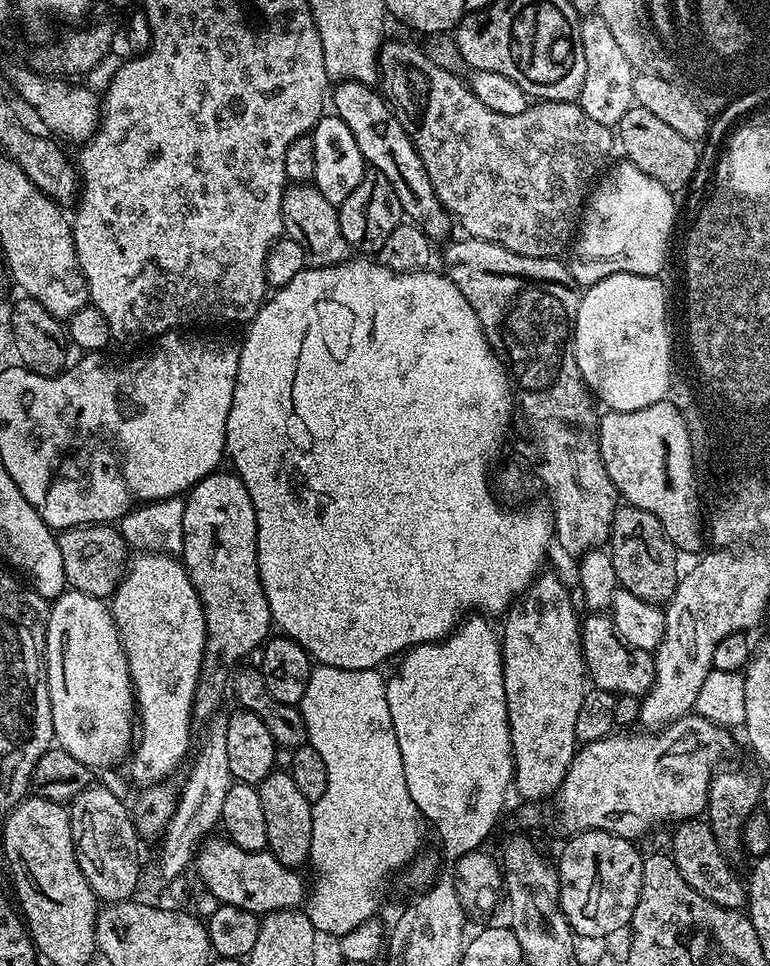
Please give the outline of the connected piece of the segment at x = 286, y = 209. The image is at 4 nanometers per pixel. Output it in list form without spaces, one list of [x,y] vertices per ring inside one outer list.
[[[311,182],[289,183],[285,187],[282,198],[282,222],[284,223],[284,236],[298,242],[298,246],[302,246],[302,254],[307,267],[325,268],[349,259],[350,249],[346,237],[342,235],[337,205],[326,202],[326,198],[322,198],[315,184]]]

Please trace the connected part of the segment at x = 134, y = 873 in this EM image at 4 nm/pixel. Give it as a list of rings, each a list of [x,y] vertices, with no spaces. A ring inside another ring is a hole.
[[[91,784],[79,791],[69,803],[68,809],[76,861],[87,882],[90,883],[90,888],[94,890],[97,899],[103,903],[116,903],[131,899],[137,891],[142,868],[138,862],[140,839],[136,833],[136,826],[132,821],[129,807],[126,804],[124,806],[110,789]]]

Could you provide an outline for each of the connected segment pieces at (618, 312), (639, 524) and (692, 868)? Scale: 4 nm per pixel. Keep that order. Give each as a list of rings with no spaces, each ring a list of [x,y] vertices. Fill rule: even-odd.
[[[619,272],[583,289],[574,325],[576,361],[584,385],[601,405],[605,404],[605,409],[613,412],[642,410],[668,395],[665,281],[660,279],[659,275]]]
[[[629,504],[617,507],[614,522],[611,524],[608,553],[618,583],[625,591],[657,606],[668,603],[679,584],[679,580],[674,577],[674,569],[679,564],[672,563],[672,556],[678,550],[670,550],[673,545],[654,514]]]
[[[695,818],[675,825],[676,833],[672,836],[670,855],[678,866],[682,878],[698,890],[710,902],[723,908],[743,909],[746,904],[746,884],[743,879],[736,877],[734,869],[728,865],[725,849],[714,838],[712,827],[703,819]]]

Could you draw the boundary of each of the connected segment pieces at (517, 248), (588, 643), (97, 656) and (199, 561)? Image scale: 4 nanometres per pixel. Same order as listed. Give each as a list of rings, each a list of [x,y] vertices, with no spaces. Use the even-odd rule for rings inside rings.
[[[388,38],[381,44],[378,57],[378,84],[382,89],[384,99],[392,107],[392,113],[396,115],[398,122],[402,122],[402,130],[408,132],[412,145],[420,149],[420,157],[426,166],[426,174],[434,186],[434,194],[438,194],[438,202],[459,227],[461,224],[468,231],[465,233],[471,239],[489,240],[500,244],[514,254],[522,254],[530,258],[546,258],[547,256],[556,258],[561,255],[560,251],[563,253],[571,245],[574,233],[578,228],[578,221],[586,207],[590,189],[598,174],[603,173],[609,167],[608,155],[612,152],[612,144],[614,148],[614,132],[609,125],[594,122],[594,118],[590,118],[590,114],[583,112],[579,103],[570,100],[532,102],[529,103],[526,110],[522,110],[522,114],[498,114],[494,110],[490,110],[490,106],[483,104],[465,81],[463,84],[450,69],[443,68],[436,60],[431,60],[418,45],[411,44],[408,40]]]
[[[585,615],[580,626],[580,645],[584,651],[587,679],[595,687],[607,692],[641,698],[652,689],[652,684],[656,681],[656,661],[653,653],[631,648],[629,644],[624,643],[612,627],[611,615]]]
[[[61,592],[48,609],[43,662],[47,668],[55,743],[91,770],[108,768],[122,756],[127,757],[134,744],[134,689],[111,607],[88,593]]]
[[[214,471],[188,489],[184,501],[185,513],[182,517],[185,531],[182,563],[188,571],[188,577],[194,590],[200,595],[208,631],[204,643],[202,666],[198,674],[198,686],[194,690],[194,702],[192,703],[192,719],[196,722],[200,722],[200,720],[208,722],[224,708],[222,707],[224,691],[227,688],[229,691],[230,677],[237,665],[241,663],[239,660],[243,656],[250,655],[252,651],[253,655],[264,641],[269,639],[274,628],[270,606],[266,602],[266,594],[262,590],[262,582],[258,574],[254,502],[250,502],[250,494],[235,471],[224,471]]]

